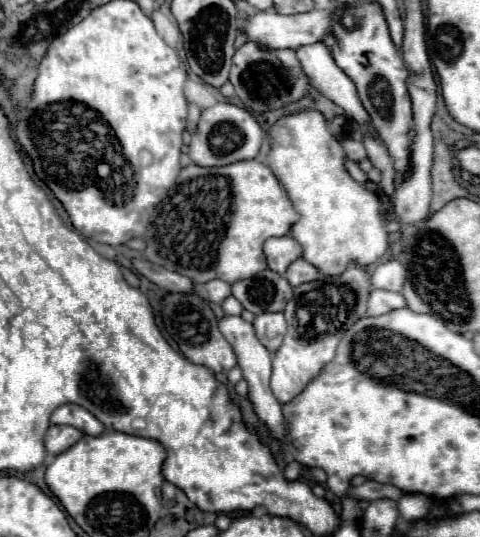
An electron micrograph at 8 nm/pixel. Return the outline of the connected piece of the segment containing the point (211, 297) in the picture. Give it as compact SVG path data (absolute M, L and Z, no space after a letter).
M211 280L205 284L205 298L209 302L221 304L227 296L231 296L231 284L227 284L223 280Z

